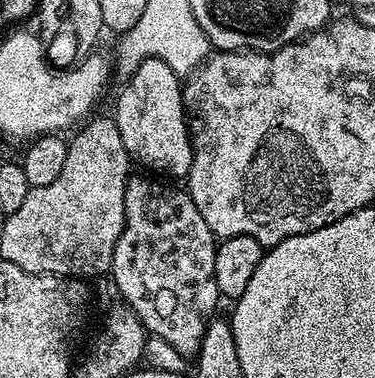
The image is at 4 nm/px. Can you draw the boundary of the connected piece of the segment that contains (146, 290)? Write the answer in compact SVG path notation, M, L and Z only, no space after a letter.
M132 175L125 186L125 226L111 259L110 279L115 279L115 288L120 292L122 303L137 314L148 333L157 338L165 338L177 354L184 358L194 358L199 354L201 338L216 315L215 307L221 303L217 290L217 278L213 274L215 245L217 238L205 226L201 210L193 206L193 198L182 187L170 188L155 180Z

